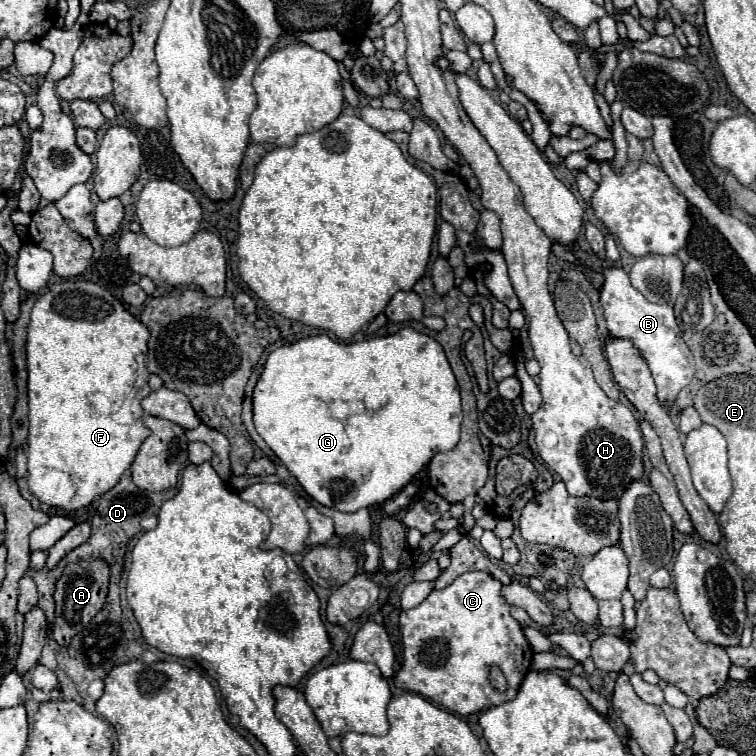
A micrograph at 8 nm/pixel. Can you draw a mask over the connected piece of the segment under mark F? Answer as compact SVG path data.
M64 280L64 282L50 286L36 300L36 304L32 308L32 316L30 316L30 324L28 324L28 340L26 340L28 422L30 422L26 455L28 458L27 469L30 472L27 478L28 486L30 486L32 496L36 496L40 502L54 506L54 508L62 508L66 512L80 510L80 508L88 506L96 496L112 490L118 484L120 476L134 462L134 456L136 456L140 444L150 436L150 430L143 424L143 410L140 402L147 394L151 393L151 389L146 389L150 376L146 365L146 342L148 342L148 328L144 328L144 324L138 318L134 318L108 290L104 290L102 286L98 286L94 282Z

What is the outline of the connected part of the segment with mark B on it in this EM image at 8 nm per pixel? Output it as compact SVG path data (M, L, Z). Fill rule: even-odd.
M612 266L604 272L604 288L600 294L600 304L604 310L608 334L612 338L624 338L634 344L634 348L640 350L642 358L646 360L654 384L656 384L656 398L658 402L670 410L678 392L690 384L694 378L694 358L688 350L688 346L680 338L680 328L674 318L672 306L666 304L650 304L632 288L628 274L620 266Z

